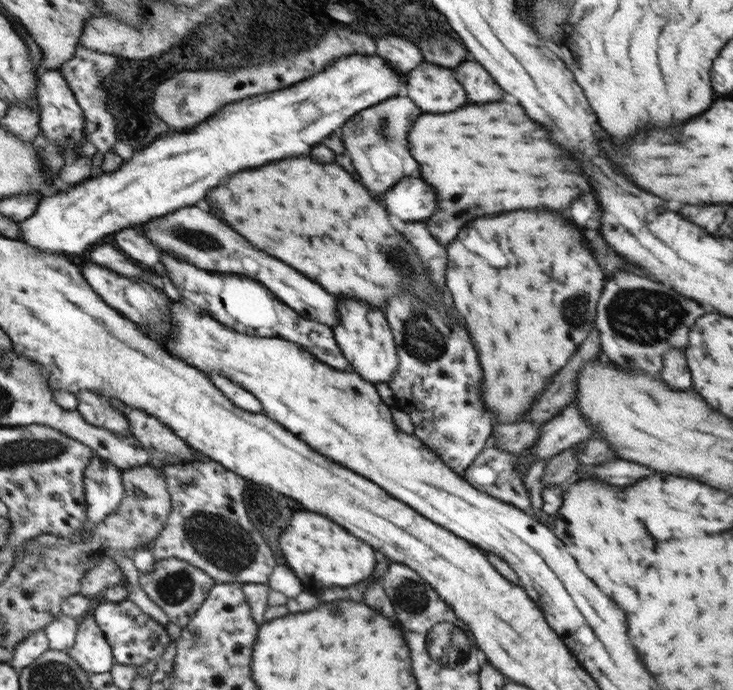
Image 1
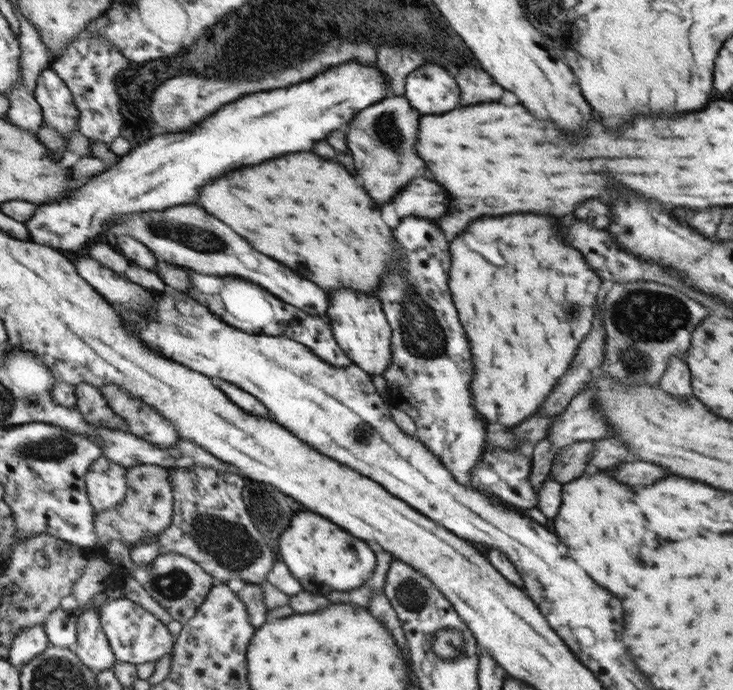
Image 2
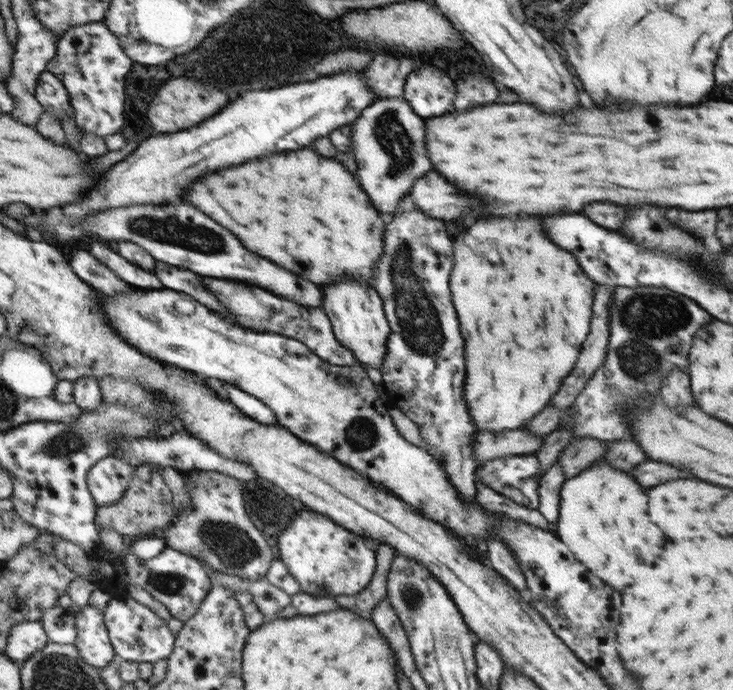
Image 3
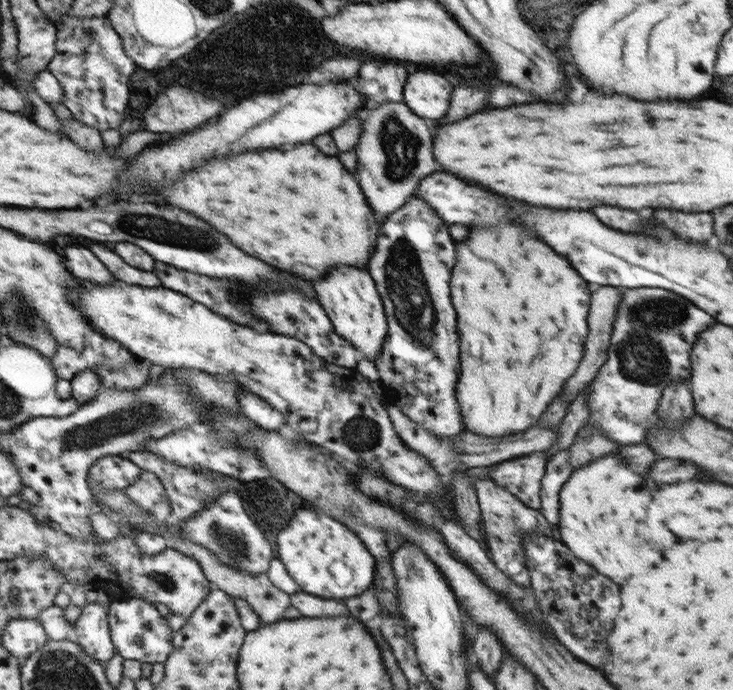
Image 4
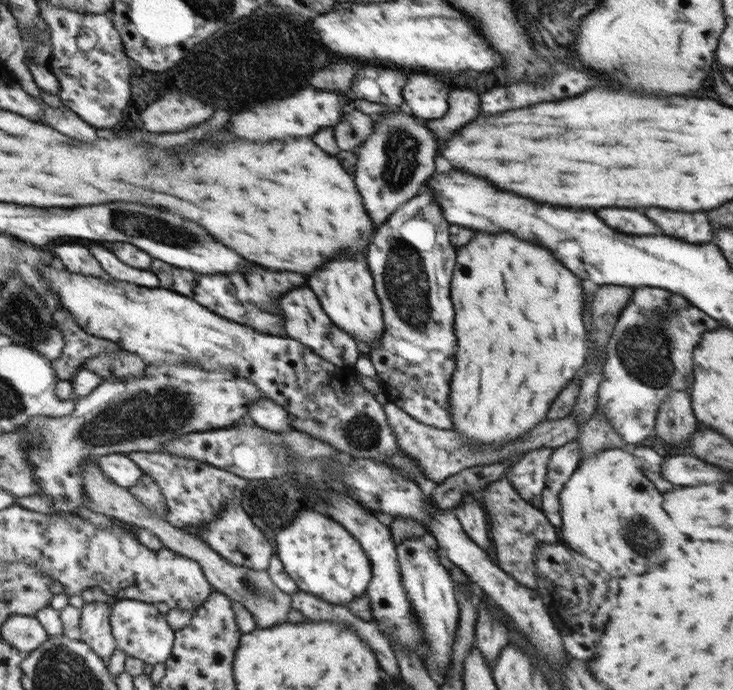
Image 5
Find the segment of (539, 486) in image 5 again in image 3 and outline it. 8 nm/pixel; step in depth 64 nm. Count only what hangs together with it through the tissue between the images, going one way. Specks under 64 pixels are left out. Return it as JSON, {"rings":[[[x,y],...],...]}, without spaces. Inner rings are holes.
{"rings":[[[536,454],[498,458],[476,470],[477,480],[530,509],[539,507],[538,474],[540,463]]]}

